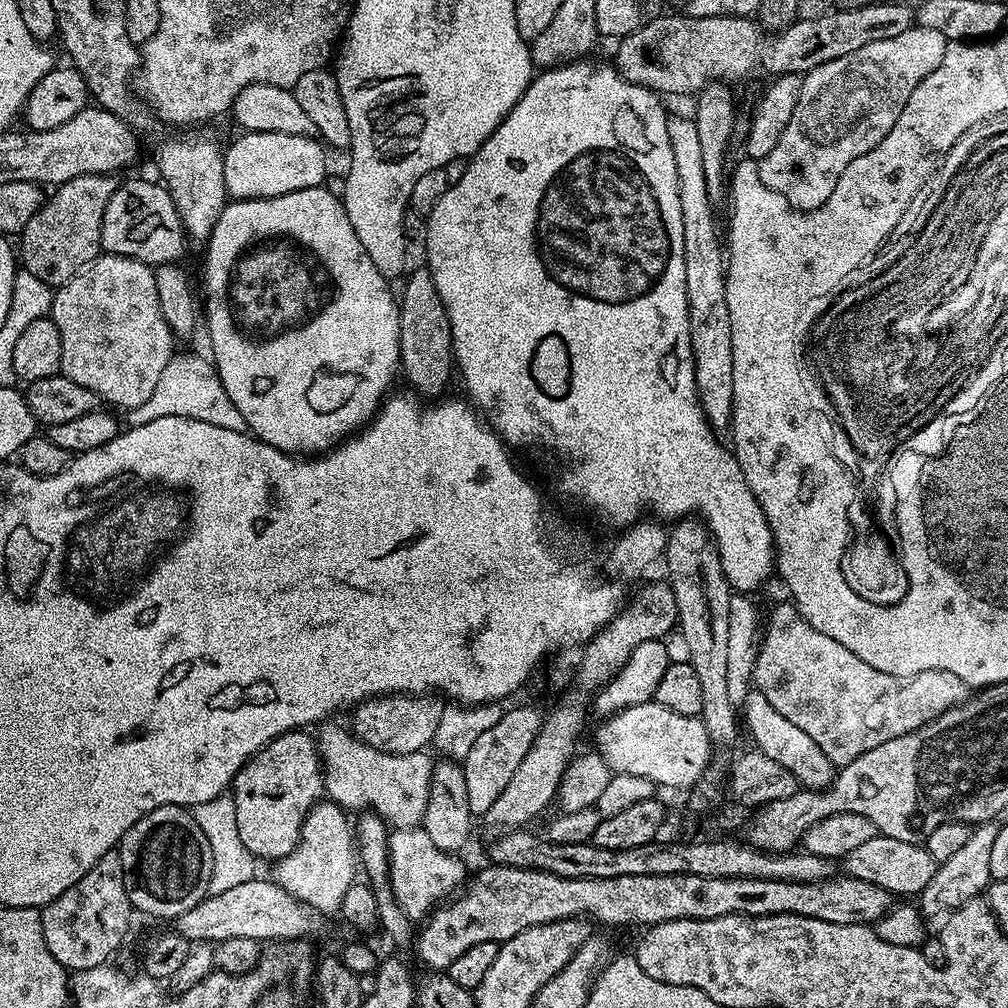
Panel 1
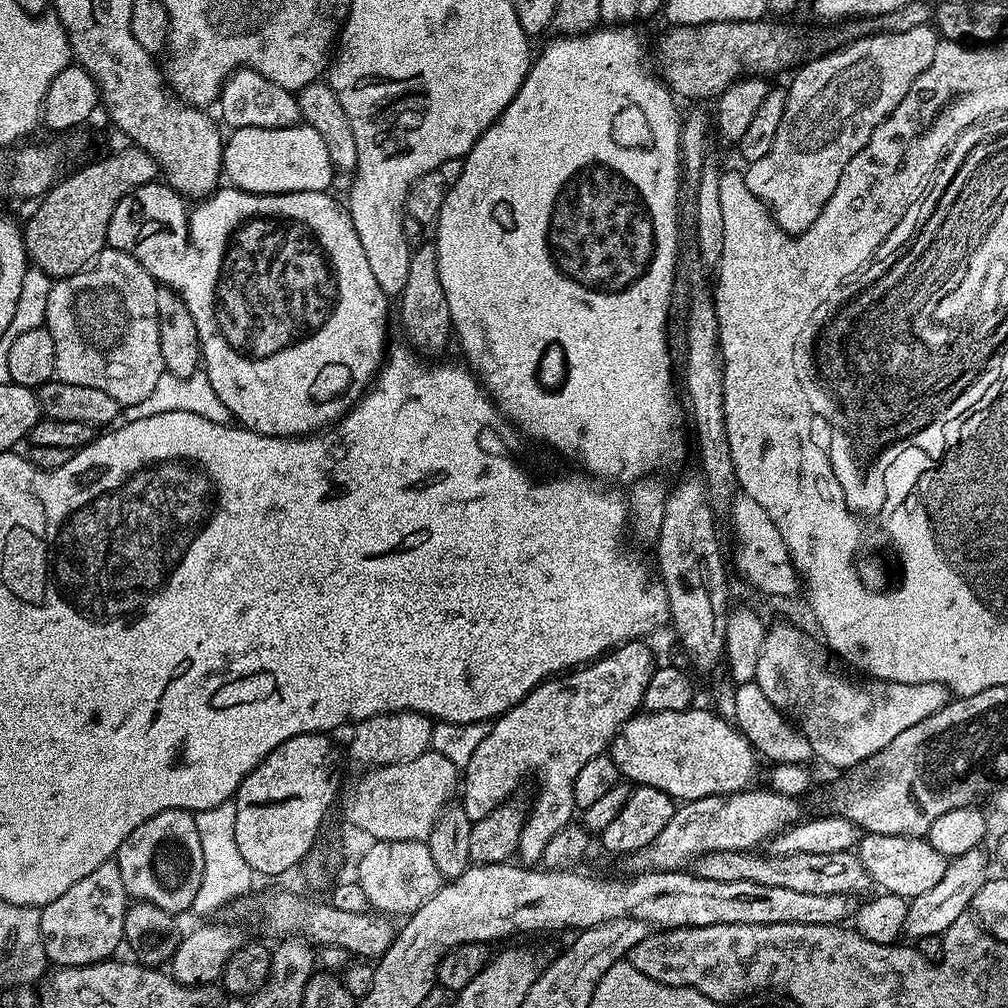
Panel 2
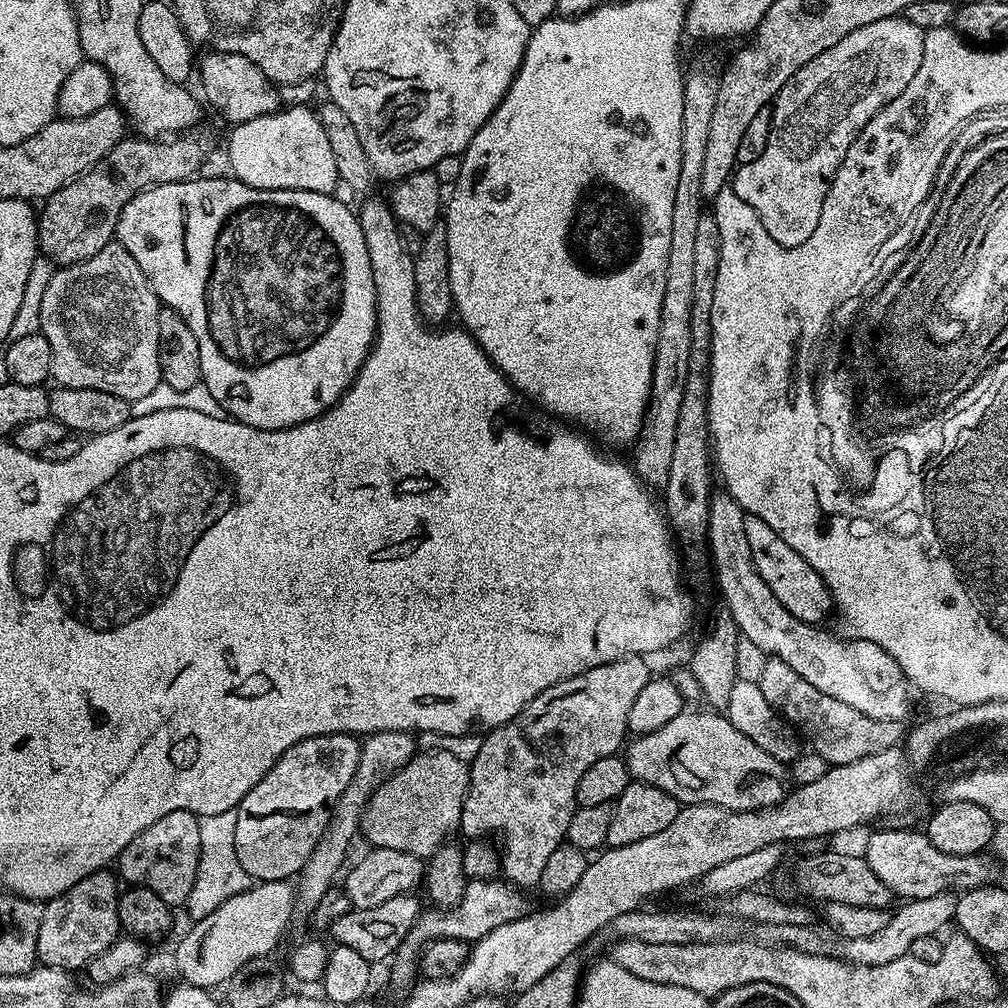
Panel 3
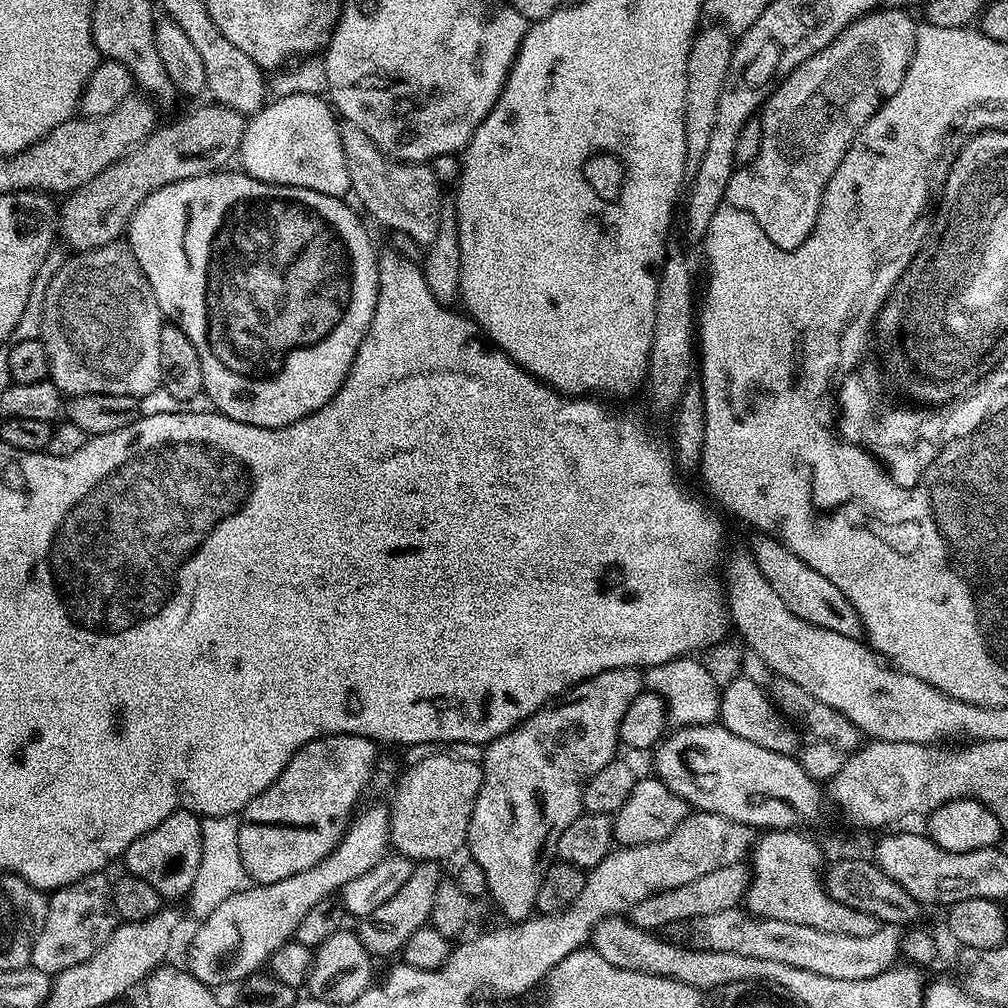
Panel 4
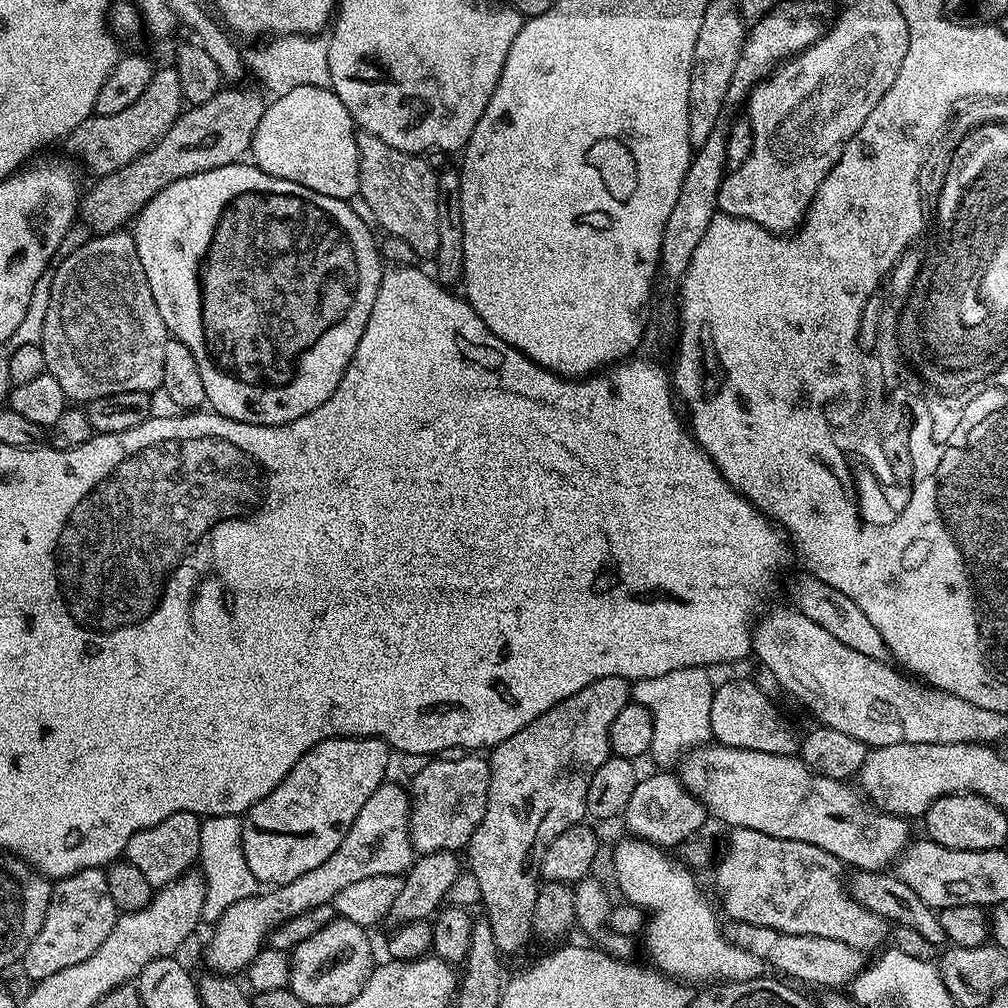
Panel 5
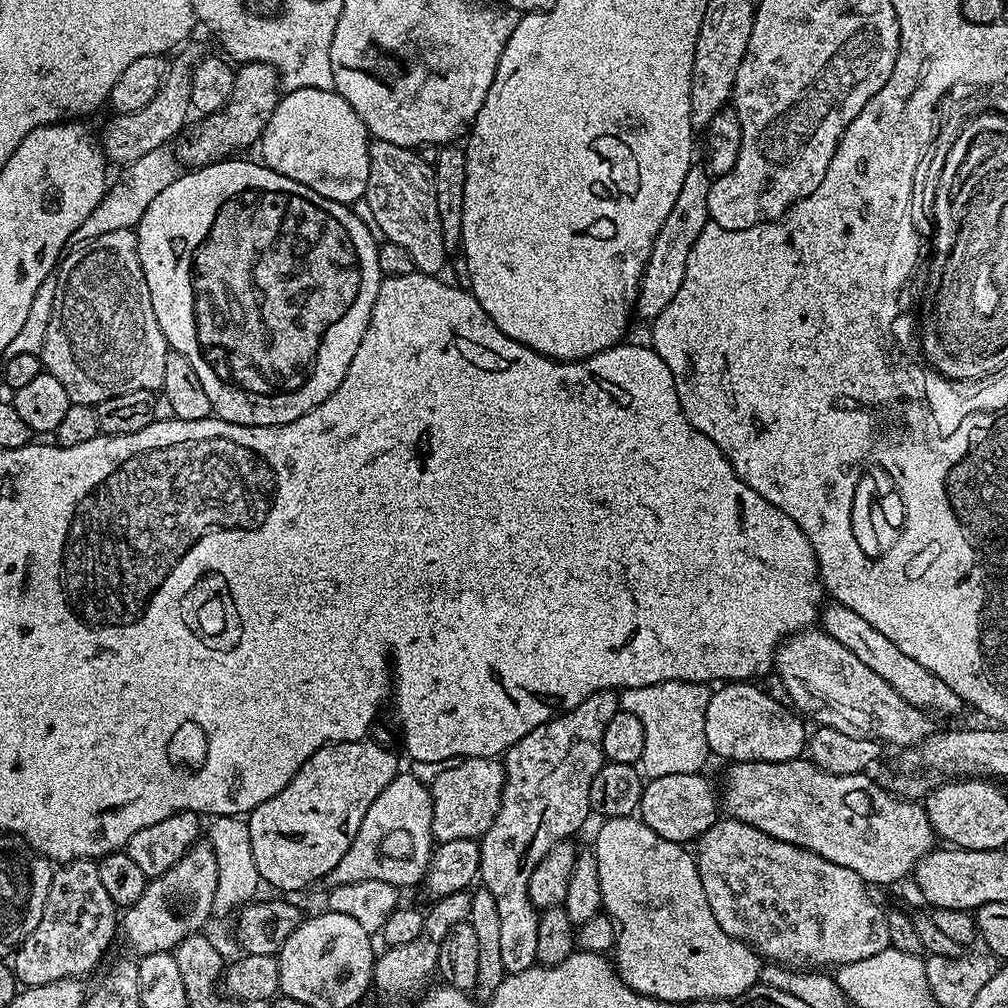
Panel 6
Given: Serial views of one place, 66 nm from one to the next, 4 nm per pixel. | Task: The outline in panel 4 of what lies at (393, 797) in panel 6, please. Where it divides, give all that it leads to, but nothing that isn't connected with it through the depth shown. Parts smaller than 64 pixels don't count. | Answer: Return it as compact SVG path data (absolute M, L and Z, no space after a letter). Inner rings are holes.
M372 804L356 821L353 819L347 825L336 849L322 858L318 866L310 866L310 870L302 874L290 874L290 878L282 882L253 883L251 888L226 898L210 918L199 921L188 948L187 971L198 978L198 982L209 986L239 985L252 973L261 971L271 956L295 937L310 906L322 902L322 898L337 895L346 882L354 882L354 878L366 874L370 866L384 859L389 852L388 804Z

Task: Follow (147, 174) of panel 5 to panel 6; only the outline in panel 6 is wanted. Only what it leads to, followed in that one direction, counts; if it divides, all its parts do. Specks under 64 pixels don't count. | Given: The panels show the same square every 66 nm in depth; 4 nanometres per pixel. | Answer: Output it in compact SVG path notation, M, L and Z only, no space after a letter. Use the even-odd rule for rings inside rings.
M266 62L240 64L232 77L232 93L223 108L207 113L179 137L174 148L179 163L184 166L214 164L239 153L236 152L239 148L248 148L251 144L253 147L266 130L266 122L270 122L270 114L274 114L281 95L280 75L274 66Z

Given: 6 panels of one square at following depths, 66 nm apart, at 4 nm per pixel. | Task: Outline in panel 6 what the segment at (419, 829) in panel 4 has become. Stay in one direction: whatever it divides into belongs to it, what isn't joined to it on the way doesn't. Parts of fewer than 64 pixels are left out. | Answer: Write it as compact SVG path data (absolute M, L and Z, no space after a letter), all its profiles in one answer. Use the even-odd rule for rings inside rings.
M473 756L461 759L440 771L444 770L430 784L433 841L445 844L454 842L454 838L479 840L486 834L486 830L490 830L500 809L504 789L503 763L496 758Z

